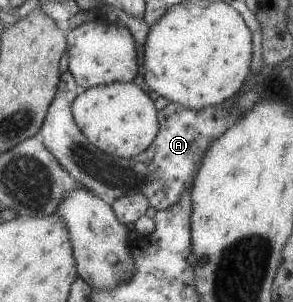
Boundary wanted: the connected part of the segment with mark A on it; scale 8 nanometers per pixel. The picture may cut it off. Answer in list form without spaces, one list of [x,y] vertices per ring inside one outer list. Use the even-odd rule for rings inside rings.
[[[67,70],[60,73],[56,92],[39,128],[42,144],[79,185],[106,201],[106,204],[111,205],[113,200],[127,194],[140,193],[148,201],[151,212],[168,208],[178,200],[180,193],[191,186],[202,153],[246,112],[241,111],[234,117],[225,108],[209,106],[189,109],[169,101],[164,108],[156,111],[158,132],[154,140],[142,152],[136,153],[136,156],[125,159],[109,155],[90,144],[76,126],[71,104],[82,91],[83,88],[76,84]]]

